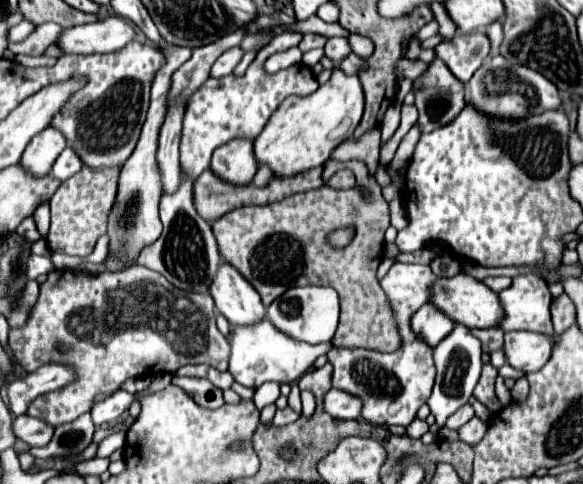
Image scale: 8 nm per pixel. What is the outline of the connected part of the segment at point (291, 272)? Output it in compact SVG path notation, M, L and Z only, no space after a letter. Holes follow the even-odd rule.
M331 158L323 164L323 178L331 178L341 168L349 168L355 174L357 188L333 190L323 186L287 196L275 204L241 206L215 220L213 234L221 256L253 284L265 306L291 286L331 284L341 300L341 318L333 344L395 352L401 348L401 336L391 304L377 280L377 266L383 260L383 234L389 226L389 206L381 196L379 184L373 184L367 166L361 160L339 162ZM351 224L357 228L357 234L345 248L345 254L337 254L329 244L325 244L325 236L335 228Z

